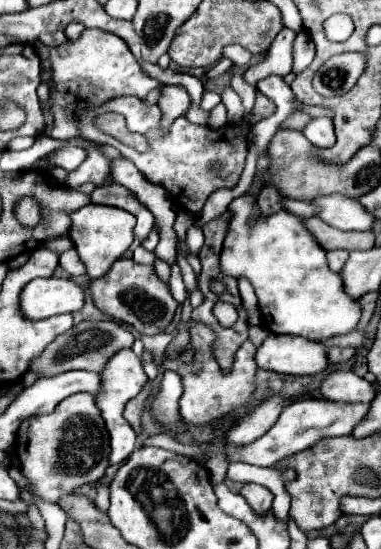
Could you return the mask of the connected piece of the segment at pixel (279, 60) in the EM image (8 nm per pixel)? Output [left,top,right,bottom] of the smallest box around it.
[245,28,299,86]

